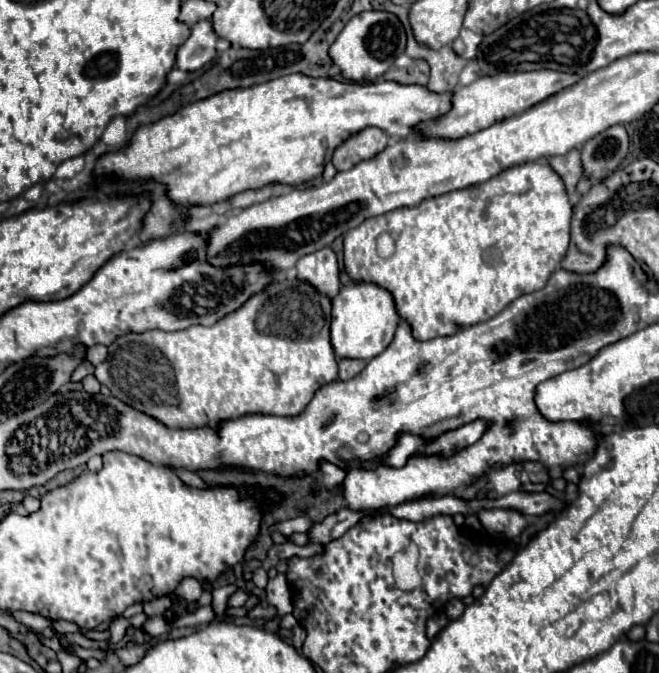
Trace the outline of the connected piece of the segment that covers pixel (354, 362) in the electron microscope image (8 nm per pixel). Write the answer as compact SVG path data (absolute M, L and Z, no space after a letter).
M339 359L339 379L351 379L365 369L365 359Z

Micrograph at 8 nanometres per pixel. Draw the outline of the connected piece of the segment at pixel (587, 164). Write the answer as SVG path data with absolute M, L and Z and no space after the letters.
M613 125L589 139L581 149L585 173L593 179L607 177L627 155L629 137L623 125Z

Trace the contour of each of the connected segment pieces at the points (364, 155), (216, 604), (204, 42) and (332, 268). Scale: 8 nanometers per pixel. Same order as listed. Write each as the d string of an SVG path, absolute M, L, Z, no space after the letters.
M367 127L335 149L333 165L337 171L347 171L365 159L373 159L373 155L381 153L387 147L387 143L389 137L381 129Z
M227 585L227 587L221 587L221 589L213 591L213 609L215 609L215 613L217 613L219 617L223 617L223 611L225 611L225 607L227 607L227 601L229 601L229 597L231 597L237 589L239 589L237 585Z
M203 19L191 29L191 37L177 51L177 67L183 71L197 71L215 57L217 35L211 19Z
M331 247L305 255L297 261L297 277L317 287L323 295L333 299L339 293L339 263Z

